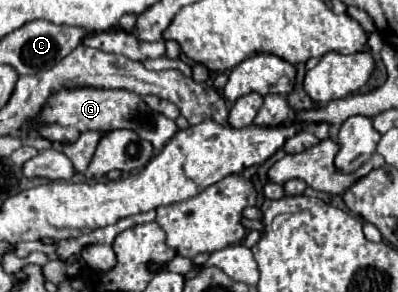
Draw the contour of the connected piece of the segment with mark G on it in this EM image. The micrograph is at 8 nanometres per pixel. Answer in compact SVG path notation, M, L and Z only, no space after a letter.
M61 88L59 92L53 92L43 110L33 118L33 126L23 124L21 130L29 132L35 130L41 138L53 142L53 144L73 144L79 134L85 130L97 130L97 132L111 132L127 128L137 132L143 140L149 140L155 150L161 150L165 142L179 130L177 124L169 118L165 118L159 112L153 112L141 96L129 92L129 90L105 90L105 88Z

